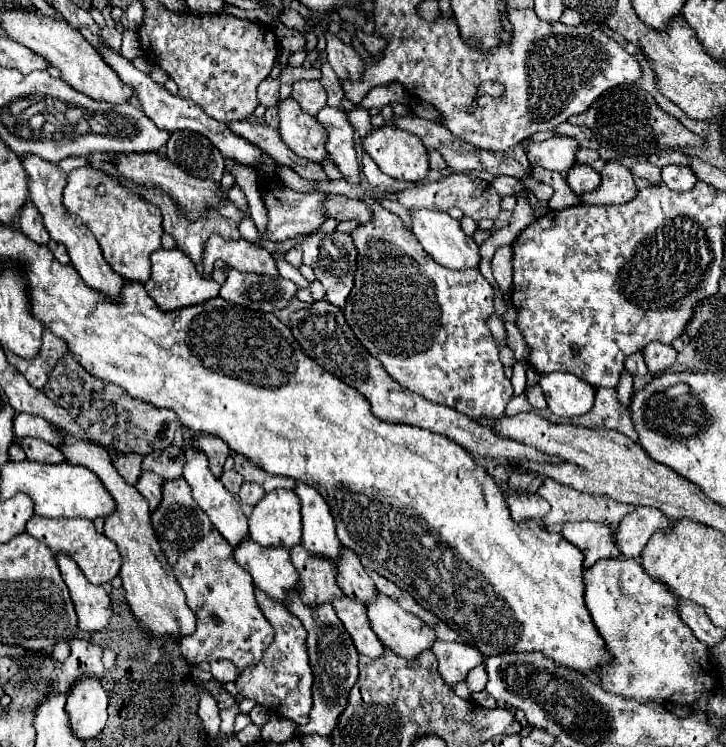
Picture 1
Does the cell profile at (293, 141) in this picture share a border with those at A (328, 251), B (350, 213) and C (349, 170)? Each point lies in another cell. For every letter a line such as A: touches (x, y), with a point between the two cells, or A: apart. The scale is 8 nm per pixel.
A: apart
B: apart
C: touches (326, 136)

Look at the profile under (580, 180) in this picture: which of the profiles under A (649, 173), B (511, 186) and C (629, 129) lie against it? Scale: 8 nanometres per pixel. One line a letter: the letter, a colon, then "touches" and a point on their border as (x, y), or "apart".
A: apart
B: apart
C: apart

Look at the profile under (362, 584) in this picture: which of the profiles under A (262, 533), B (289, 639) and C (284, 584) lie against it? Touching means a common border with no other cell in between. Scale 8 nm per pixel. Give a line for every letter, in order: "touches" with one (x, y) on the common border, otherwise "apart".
A: apart
B: apart
C: apart

